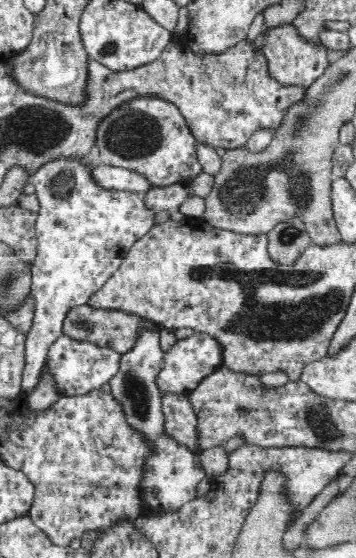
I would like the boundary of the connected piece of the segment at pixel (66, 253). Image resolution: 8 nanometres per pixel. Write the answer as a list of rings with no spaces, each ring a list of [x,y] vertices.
[[[64,157],[63,160],[50,161],[31,175],[30,182],[35,187],[36,199],[40,202],[33,222],[36,229],[36,257],[30,263],[32,272],[31,295],[34,298],[34,317],[25,339],[25,368],[22,375],[23,395],[30,393],[38,381],[41,366],[49,346],[63,333],[63,321],[73,308],[85,307],[89,295],[100,289],[126,256],[128,249],[145,237],[154,227],[156,213],[146,209],[144,198],[106,189],[94,180],[93,168],[85,165],[81,157]]]

